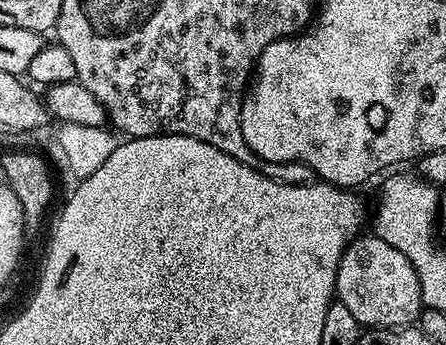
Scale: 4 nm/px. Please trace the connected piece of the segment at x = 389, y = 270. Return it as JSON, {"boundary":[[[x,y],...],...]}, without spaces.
{"boundary":[[[373,235],[355,237],[343,251],[336,275],[336,297],[356,315],[359,325],[374,329],[413,326],[424,308],[416,267],[392,243]]]}

